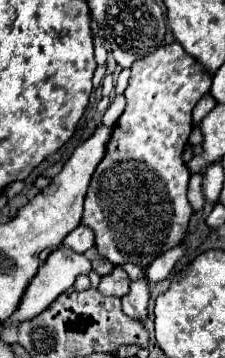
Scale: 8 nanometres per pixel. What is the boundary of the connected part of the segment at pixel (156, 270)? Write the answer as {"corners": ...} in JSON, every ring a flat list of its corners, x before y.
{"corners":[[180,244,178,248,170,248,170,252,164,252,162,256,158,256,158,260,154,260,154,264,150,264,146,270,150,284,156,284,156,282,168,278,174,264,184,256,184,252,186,252,186,246]]}

